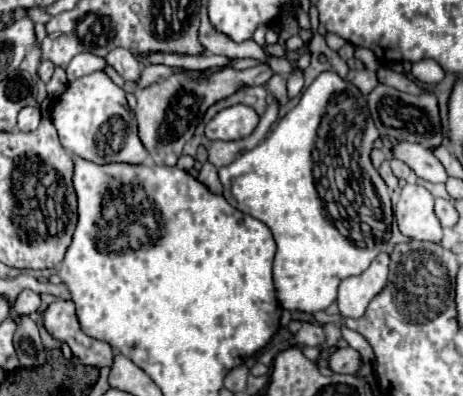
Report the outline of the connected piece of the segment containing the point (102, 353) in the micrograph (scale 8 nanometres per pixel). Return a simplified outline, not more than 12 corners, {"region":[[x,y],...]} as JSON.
{"region":[[57,298],[43,312],[43,326],[65,342],[81,364],[111,366],[113,348],[87,336],[75,304]]}

